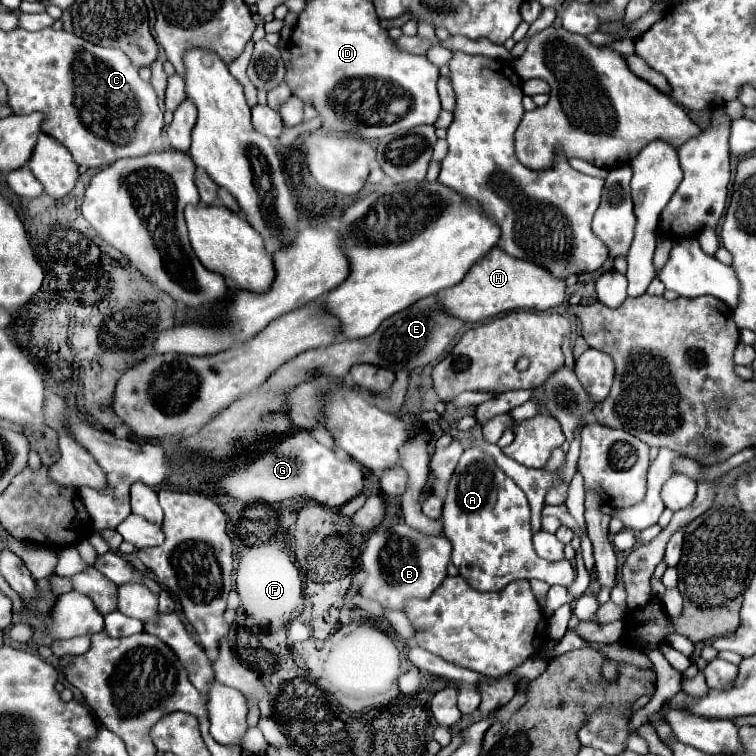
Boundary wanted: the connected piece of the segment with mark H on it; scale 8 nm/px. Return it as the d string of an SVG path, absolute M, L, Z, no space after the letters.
M494 247L468 271L458 285L440 291L438 299L450 315L466 323L482 323L514 309L546 311L562 305L566 299L566 279L556 279L554 275L548 275L544 267L536 267L536 263L528 263L526 259L514 259Z

